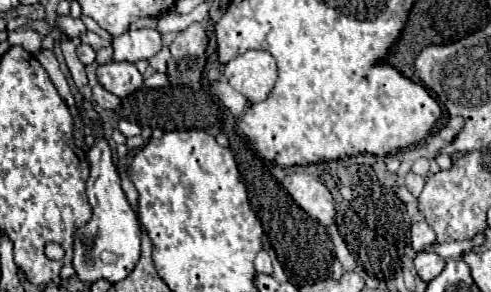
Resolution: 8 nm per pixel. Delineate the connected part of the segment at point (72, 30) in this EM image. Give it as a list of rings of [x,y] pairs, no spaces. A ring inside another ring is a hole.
[[[59,17],[59,19],[55,19],[55,25],[59,25],[61,31],[67,33],[69,37],[79,37],[81,29],[83,29],[83,33],[87,33],[85,23],[81,23],[79,19],[73,19],[73,17]]]

